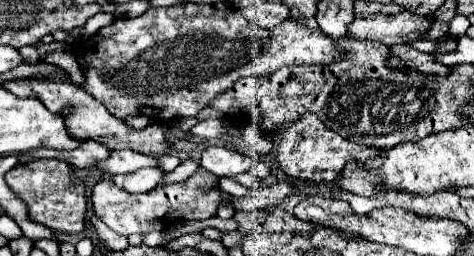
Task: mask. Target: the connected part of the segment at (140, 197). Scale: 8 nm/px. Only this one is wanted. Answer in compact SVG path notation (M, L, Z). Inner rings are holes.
M199 168L197 174L193 174L187 180L187 184L165 184L165 186L157 186L145 194L131 194L127 190L121 190L107 178L99 180L91 192L91 202L93 202L95 214L111 230L115 230L123 236L147 234L151 230L165 230L171 222L177 222L177 220L211 218L217 214L221 198L223 198L223 192L219 188L219 178L215 174L209 174L205 168Z

